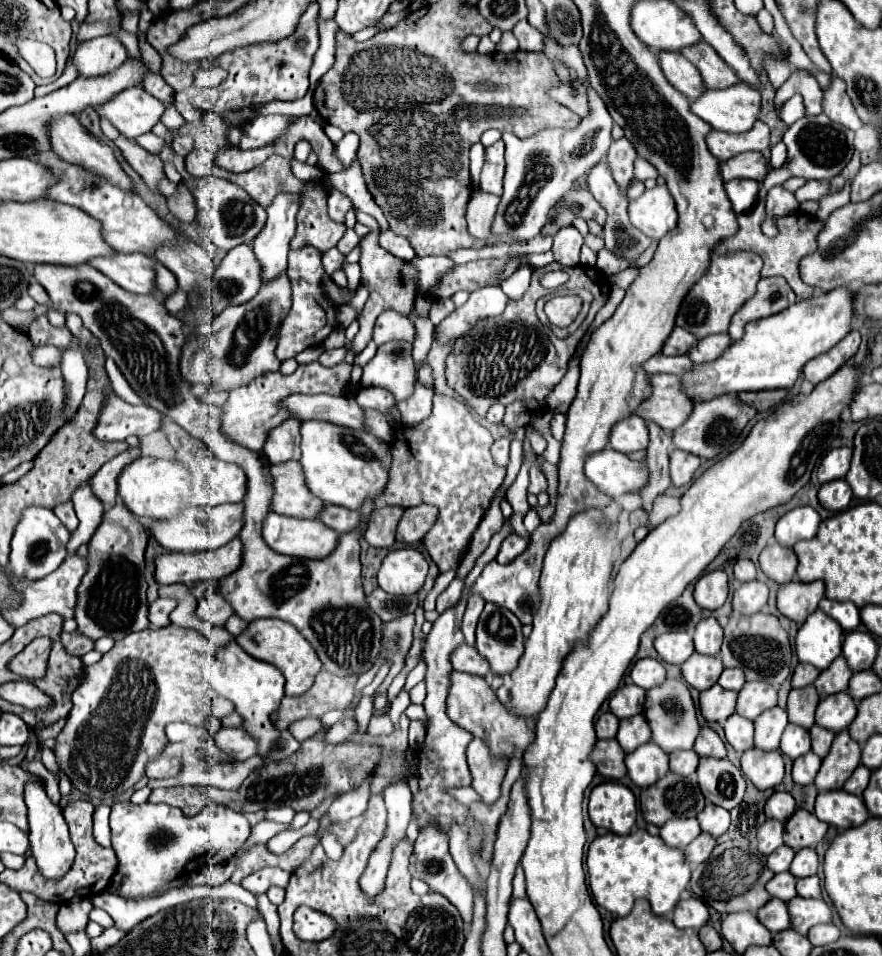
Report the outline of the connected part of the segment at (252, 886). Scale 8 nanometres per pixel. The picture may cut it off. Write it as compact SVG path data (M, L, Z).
M261 869L251 873L251 877L245 877L241 881L241 887L247 889L253 895L261 895L265 893L271 885L279 885L279 887L287 887L289 883L289 873L283 869Z

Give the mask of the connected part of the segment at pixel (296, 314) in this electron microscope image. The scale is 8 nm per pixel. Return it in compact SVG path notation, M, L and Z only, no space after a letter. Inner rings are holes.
M313 247L289 251L287 277L289 277L291 289L293 289L293 305L291 305L291 311L287 313L287 317L283 319L281 327L279 327L279 341L277 341L277 349L275 349L275 355L279 361L295 357L297 353L321 343L335 327L335 325L329 325L327 313L319 305L323 301L323 293L321 293L319 284L321 284L322 276L325 273L322 256L323 254Z

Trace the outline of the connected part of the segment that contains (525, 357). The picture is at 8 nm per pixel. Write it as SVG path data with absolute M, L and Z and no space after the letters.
M553 265L537 269L531 277L527 293L519 301L509 301L501 315L479 321L469 331L469 335L459 337L455 341L453 351L445 359L447 385L479 417L485 417L487 409L497 401L503 405L511 405L519 399L527 405L529 413L545 409L547 395L565 375L567 361L573 357L579 337L585 333L585 325L581 325L575 333L567 335L565 339L557 339L553 331L535 317L535 301L541 297L539 277L549 269L553 269Z

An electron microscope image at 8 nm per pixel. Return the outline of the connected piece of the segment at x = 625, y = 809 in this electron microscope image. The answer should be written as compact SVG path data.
M611 781L593 787L589 797L589 817L595 827L627 835L635 825L635 815L637 803L629 787Z

